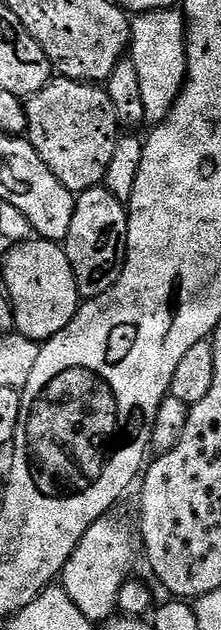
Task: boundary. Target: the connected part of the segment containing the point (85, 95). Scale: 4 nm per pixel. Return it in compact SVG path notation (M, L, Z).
M57 76L55 79L49 81L46 87L42 87L42 91L38 91L34 96L27 98L26 104L28 107L28 131L26 137L31 141L34 151L41 156L42 162L46 163L46 167L53 173L54 178L58 179L64 187L68 188L69 191L75 195L82 194L87 189L95 189L103 186L106 167L110 167L110 159L114 159L114 147L118 147L122 136L122 126L120 121L116 118L114 103L110 103L110 95L108 94L107 88L100 83L71 81L69 77Z

